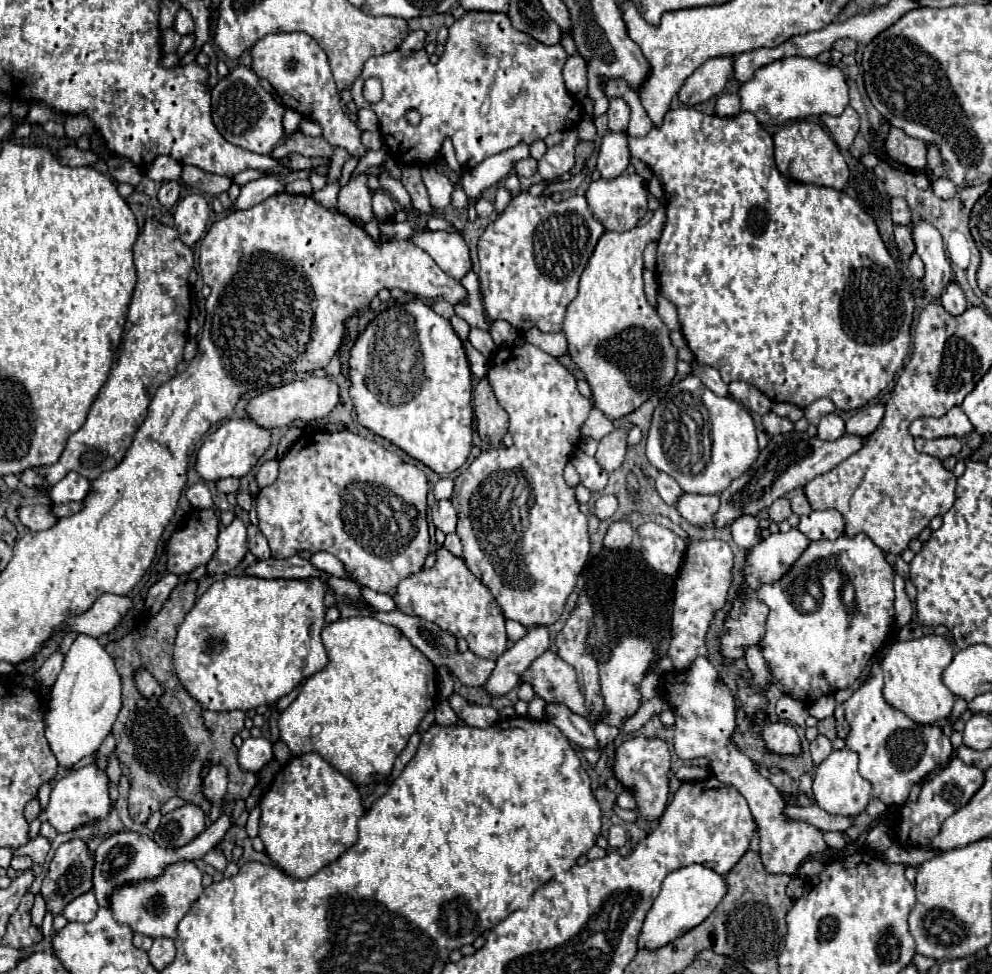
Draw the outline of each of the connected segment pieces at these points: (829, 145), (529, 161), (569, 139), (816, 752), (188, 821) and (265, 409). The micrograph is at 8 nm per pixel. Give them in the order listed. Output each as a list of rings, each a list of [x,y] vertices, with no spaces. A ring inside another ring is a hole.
[[[793,121],[785,127],[781,127],[775,137],[775,163],[777,169],[793,181],[799,183],[809,183],[809,185],[819,185],[819,187],[833,187],[841,191],[847,181],[849,181],[849,167],[839,153],[835,141],[829,137],[829,133],[817,125],[817,123],[807,123],[807,121]]]
[[[527,157],[519,163],[515,163],[515,173],[519,177],[531,177],[531,175],[535,175],[535,171],[537,171],[537,161],[533,157]]]
[[[569,129],[563,135],[565,135],[563,141],[559,145],[549,147],[547,153],[539,159],[539,175],[549,183],[559,181],[559,177],[563,173],[569,173],[569,169],[573,167],[573,153],[579,135],[575,129]]]
[[[819,735],[815,741],[811,741],[811,757],[813,757],[815,765],[823,763],[831,751],[833,751],[833,745],[825,735]]]
[[[187,803],[161,817],[159,829],[155,831],[155,843],[165,849],[179,849],[191,843],[203,831],[205,811],[193,803]]]
[[[307,377],[307,379],[297,379],[287,385],[281,385],[277,389],[269,389],[253,397],[245,407],[245,413],[259,427],[275,429],[275,427],[287,427],[295,419],[301,419],[301,421],[321,419],[337,405],[337,401],[339,401],[339,391],[331,377]]]

